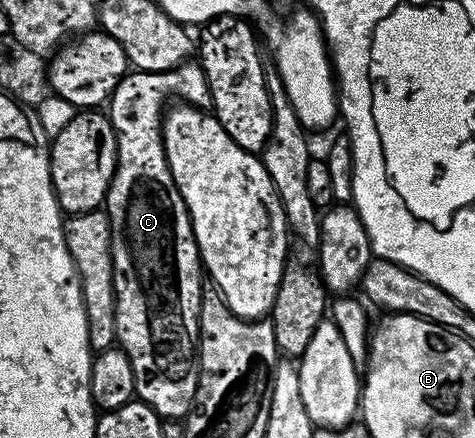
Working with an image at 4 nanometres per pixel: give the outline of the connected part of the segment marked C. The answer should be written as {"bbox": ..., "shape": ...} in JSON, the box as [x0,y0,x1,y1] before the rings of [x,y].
{"bbox":[107,63,213,413],"shape":[[[186,63],[184,65],[176,65],[174,69],[168,69],[162,73],[142,73],[140,71],[130,71],[119,83],[119,87],[115,91],[117,97],[117,105],[113,105],[107,109],[109,121],[115,127],[115,139],[117,140],[117,170],[109,184],[109,195],[107,198],[107,212],[109,222],[111,223],[111,267],[113,268],[113,282],[115,283],[115,327],[117,328],[116,344],[127,355],[127,359],[131,359],[131,371],[135,371],[135,397],[138,401],[144,401],[153,410],[158,413],[163,407],[169,405],[181,405],[185,403],[189,409],[193,408],[193,400],[197,394],[197,370],[199,368],[199,342],[197,340],[197,332],[199,331],[199,307],[201,306],[201,290],[203,288],[203,266],[201,256],[197,250],[195,243],[195,235],[193,234],[193,224],[189,218],[187,207],[183,203],[183,195],[179,195],[179,187],[175,183],[175,179],[169,170],[167,163],[167,155],[165,154],[165,144],[161,138],[163,122],[161,122],[161,112],[165,109],[165,100],[168,97],[182,97],[185,101],[190,101],[193,105],[205,111],[212,110],[213,100],[211,99],[211,91],[209,84],[205,78],[205,73],[201,70],[200,64]]]}

